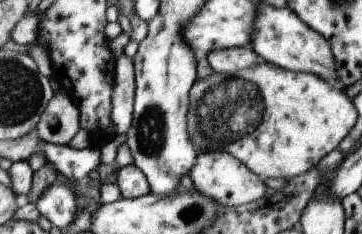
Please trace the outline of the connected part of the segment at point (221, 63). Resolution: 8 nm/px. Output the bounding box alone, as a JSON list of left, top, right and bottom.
[206,48,258,74]

